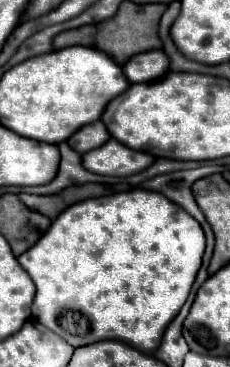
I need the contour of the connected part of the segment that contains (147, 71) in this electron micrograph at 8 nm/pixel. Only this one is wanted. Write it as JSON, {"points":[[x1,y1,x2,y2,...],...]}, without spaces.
{"points":[[149,50,143,54,133,56,125,66,123,72,129,82,153,82,159,80,169,72,169,56,163,50]]}

